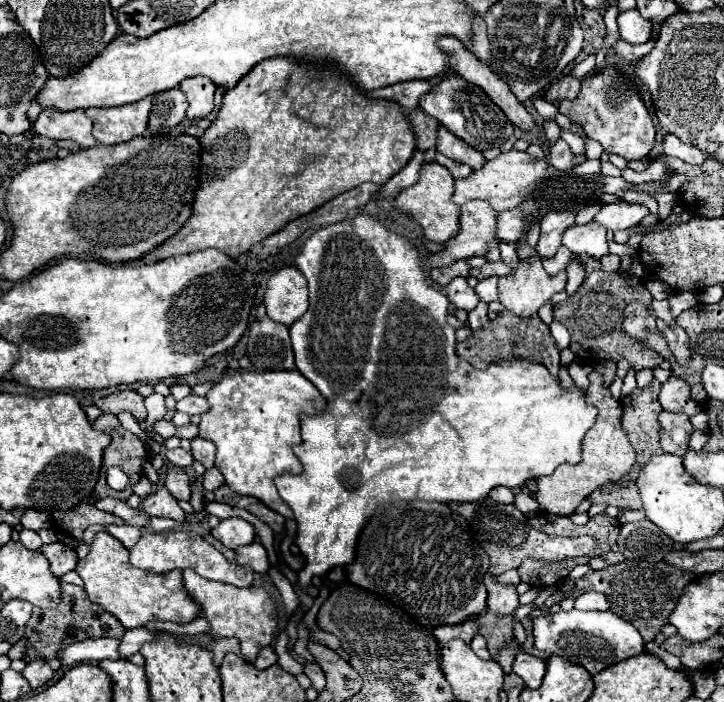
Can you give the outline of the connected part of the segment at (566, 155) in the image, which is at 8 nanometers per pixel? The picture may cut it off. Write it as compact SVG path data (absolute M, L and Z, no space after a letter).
M558 139L556 143L548 145L548 163L560 171L570 171L574 167L574 153L570 151L568 143Z

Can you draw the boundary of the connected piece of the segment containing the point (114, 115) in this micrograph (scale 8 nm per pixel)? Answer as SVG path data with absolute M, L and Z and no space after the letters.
M144 97L132 105L110 107L110 109L86 109L84 113L92 119L92 135L102 145L116 145L140 137L146 133L148 113L152 97Z

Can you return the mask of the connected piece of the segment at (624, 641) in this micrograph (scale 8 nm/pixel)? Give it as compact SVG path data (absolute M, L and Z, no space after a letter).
M572 609L572 611L558 611L534 619L534 647L540 651L560 655L570 663L586 667L590 675L596 675L608 665L640 655L644 651L644 641L642 635L632 627L632 623L620 619L612 611Z

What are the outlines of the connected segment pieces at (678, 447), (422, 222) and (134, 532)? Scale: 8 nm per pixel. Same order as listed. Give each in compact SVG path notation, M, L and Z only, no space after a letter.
M662 411L660 413L660 425L662 425L662 431L660 431L662 451L682 457L688 449L690 433L694 431L690 417L688 415L676 415L672 411Z
M436 161L424 163L420 167L418 183L400 191L400 195L394 199L394 209L410 215L422 227L426 239L434 243L446 243L450 237L458 233L460 209L458 205L452 203L452 193L454 193L454 179L446 171L446 167L440 167Z
M106 525L104 527L106 533L110 533L112 537L116 537L120 543L124 543L128 549L132 549L136 545L136 539L140 539L140 529L130 527L130 525Z

